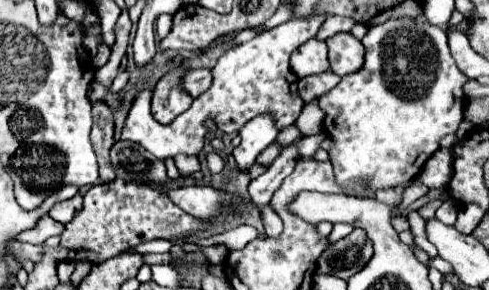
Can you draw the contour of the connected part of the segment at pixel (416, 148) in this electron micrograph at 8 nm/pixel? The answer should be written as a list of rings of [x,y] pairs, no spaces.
[[[389,17],[385,23],[373,25],[363,41],[363,69],[343,77],[335,89],[319,99],[319,107],[325,113],[323,129],[333,141],[329,159],[335,169],[335,179],[355,189],[361,189],[361,181],[367,179],[369,185],[365,193],[367,197],[373,197],[377,189],[395,187],[415,179],[425,161],[439,149],[439,139],[449,133],[457,133],[459,123],[463,121],[463,85],[469,77],[459,71],[447,45],[447,33],[425,19]]]

